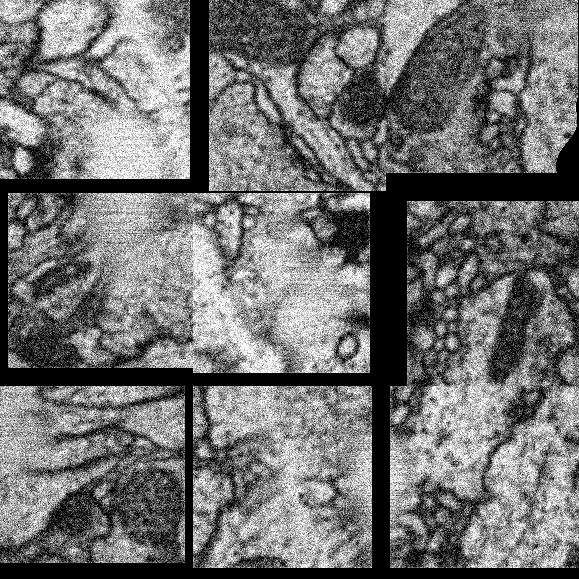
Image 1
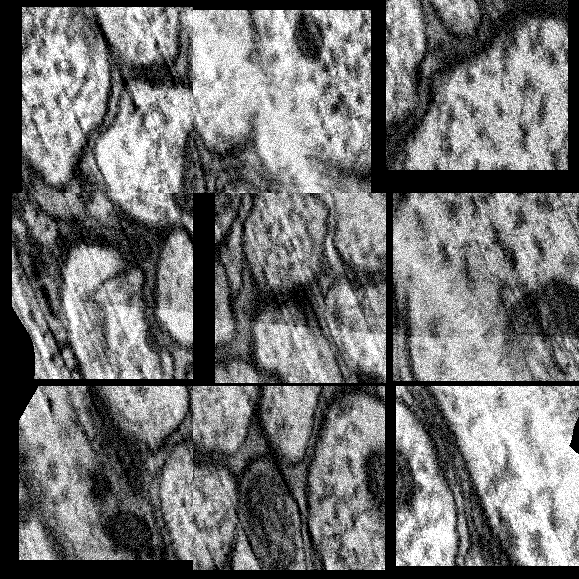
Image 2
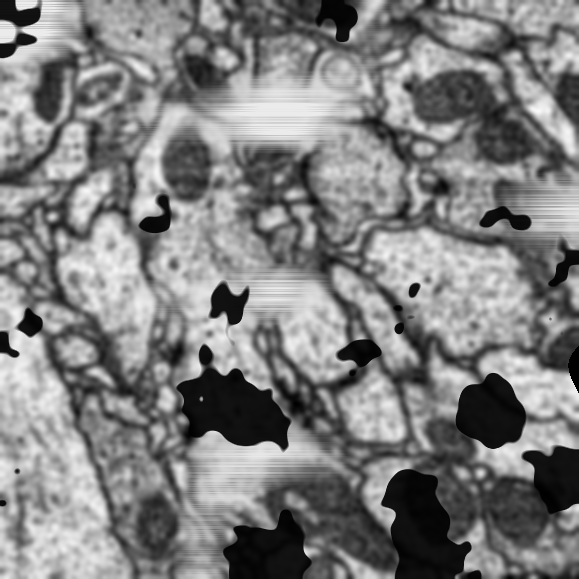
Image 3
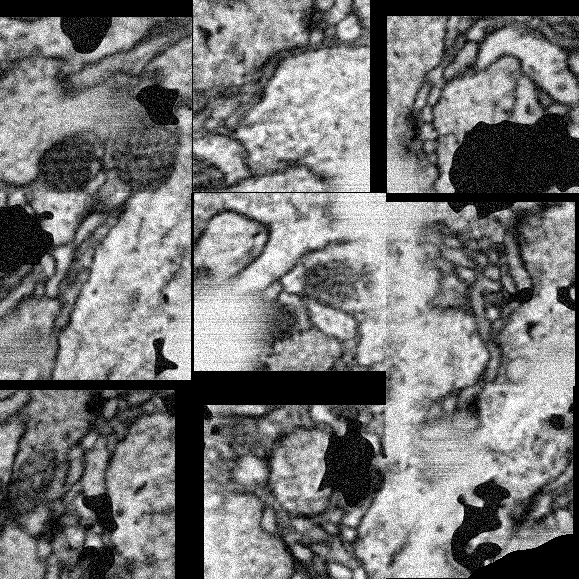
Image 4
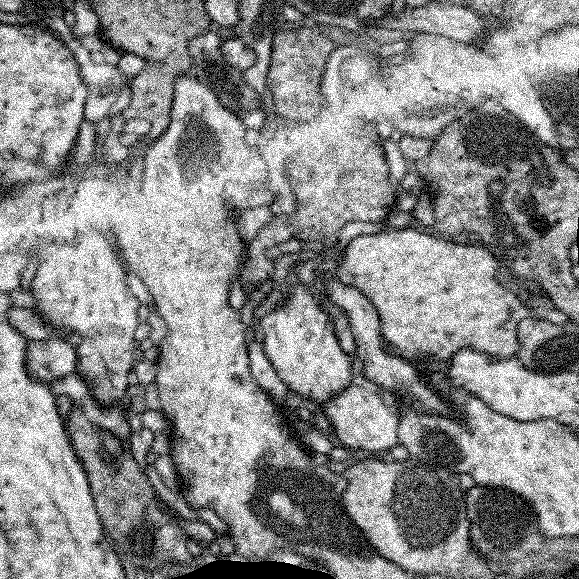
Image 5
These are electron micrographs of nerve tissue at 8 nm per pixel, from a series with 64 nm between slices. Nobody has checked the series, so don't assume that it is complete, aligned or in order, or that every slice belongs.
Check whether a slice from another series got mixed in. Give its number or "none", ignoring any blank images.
2

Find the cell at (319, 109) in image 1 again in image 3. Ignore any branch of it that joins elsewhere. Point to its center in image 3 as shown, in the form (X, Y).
(283, 60)

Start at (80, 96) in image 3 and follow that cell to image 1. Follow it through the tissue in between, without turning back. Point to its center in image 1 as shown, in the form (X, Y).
(506, 102)

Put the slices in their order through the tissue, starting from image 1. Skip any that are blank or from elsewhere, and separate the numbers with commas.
1, 4, 5, 3

